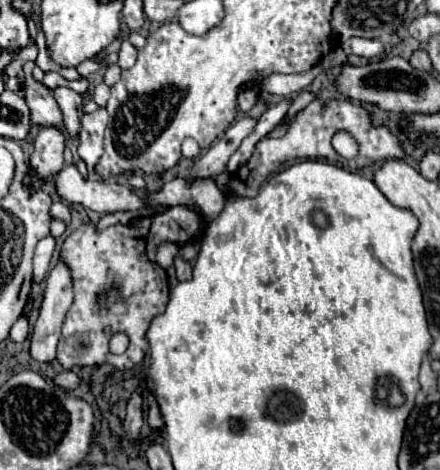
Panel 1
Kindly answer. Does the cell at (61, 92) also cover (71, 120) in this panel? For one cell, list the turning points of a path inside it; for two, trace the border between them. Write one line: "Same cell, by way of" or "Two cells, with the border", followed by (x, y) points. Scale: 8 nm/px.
Same cell, by way of (66, 107)

